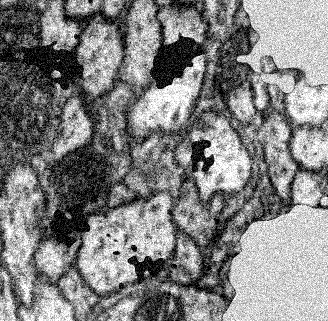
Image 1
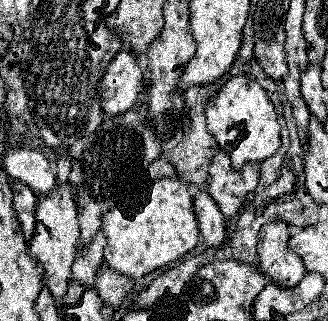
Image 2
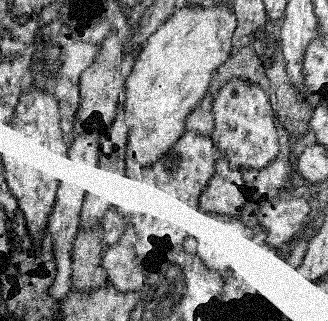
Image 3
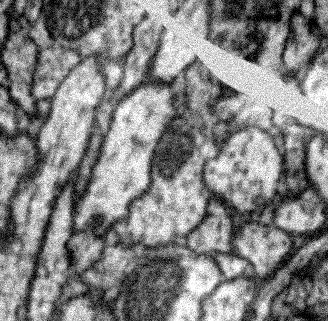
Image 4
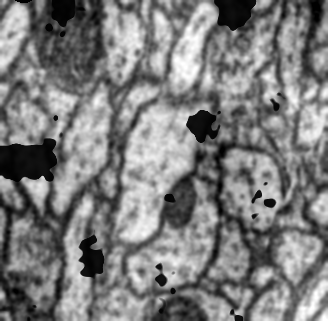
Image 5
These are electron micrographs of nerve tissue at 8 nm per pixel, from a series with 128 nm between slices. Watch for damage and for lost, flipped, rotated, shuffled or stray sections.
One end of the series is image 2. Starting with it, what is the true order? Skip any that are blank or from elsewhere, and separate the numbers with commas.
2, 1, 3, 5, 4

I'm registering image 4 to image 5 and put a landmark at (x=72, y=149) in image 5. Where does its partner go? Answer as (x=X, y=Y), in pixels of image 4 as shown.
(x=76, y=95)

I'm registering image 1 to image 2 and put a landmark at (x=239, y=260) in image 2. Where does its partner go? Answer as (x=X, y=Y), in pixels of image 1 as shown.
(x=210, y=281)

